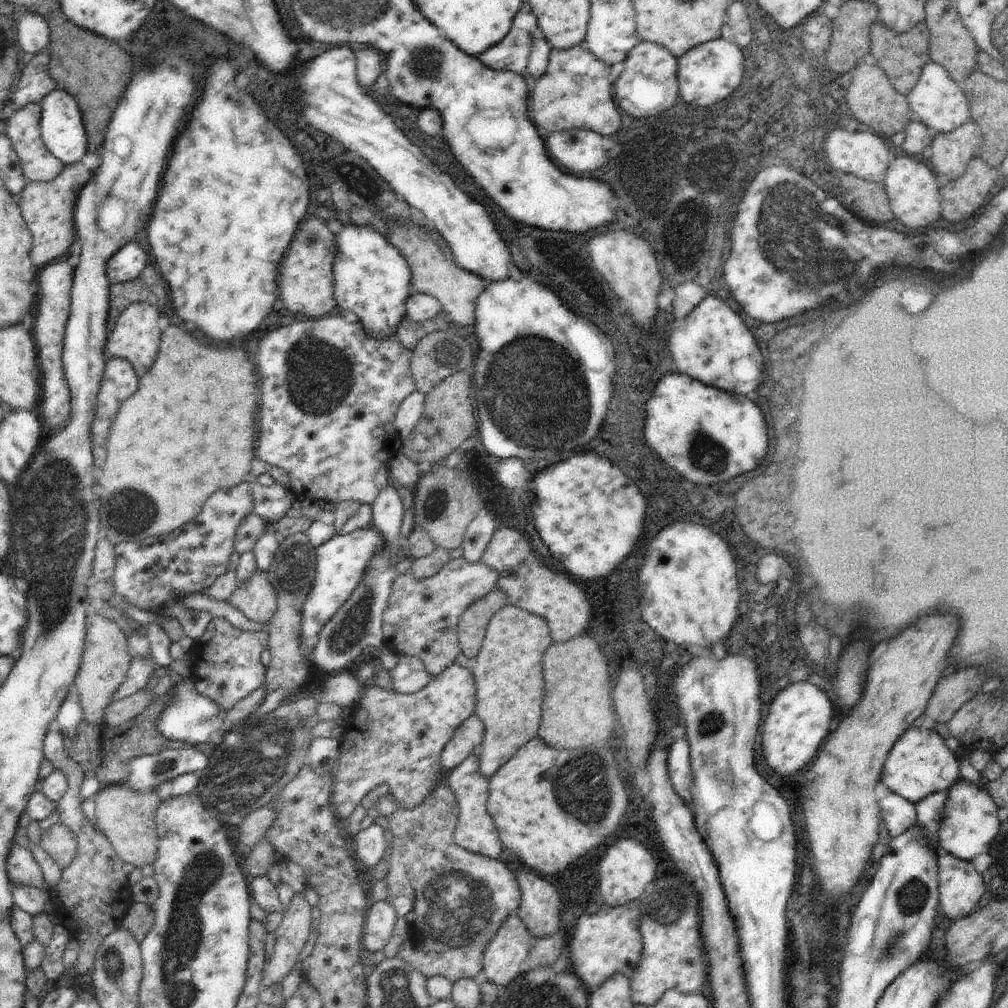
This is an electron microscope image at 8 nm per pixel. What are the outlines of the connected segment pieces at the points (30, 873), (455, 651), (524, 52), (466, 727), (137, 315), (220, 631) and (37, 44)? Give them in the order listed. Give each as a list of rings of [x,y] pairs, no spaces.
[[[12,843],[10,848],[6,870],[12,887],[20,884],[20,886],[38,888],[43,882],[42,869],[34,860],[31,850],[28,847],[18,846],[16,843]]]
[[[462,557],[450,559],[432,578],[416,580],[412,571],[398,575],[383,612],[383,647],[395,651],[399,656],[418,657],[436,678],[454,664],[461,652],[458,623],[462,613],[494,589],[498,578],[500,574],[482,561],[470,564]]]
[[[511,26],[510,32],[498,43],[478,56],[486,68],[521,74],[528,64],[533,42],[532,33]]]
[[[472,714],[469,716],[452,735],[448,744],[444,746],[441,754],[441,765],[446,770],[458,768],[470,753],[477,752],[483,741],[484,725],[482,720]]]
[[[134,302],[130,304],[116,320],[114,330],[108,333],[106,351],[111,355],[105,357],[105,361],[112,358],[123,358],[128,360],[136,371],[136,376],[142,378],[144,372],[148,372],[148,368],[156,362],[162,333],[158,327],[161,313],[158,311],[157,305],[151,305],[147,302]]]
[[[212,617],[204,634],[195,640],[191,656],[193,675],[196,676],[196,690],[206,698],[214,700],[228,711],[236,706],[245,696],[256,690],[264,683],[266,666],[262,664],[261,654],[269,646],[269,629],[261,631],[246,631],[236,628],[231,622],[222,617]]]
[[[32,8],[28,14],[20,14],[16,40],[18,41],[21,53],[38,54],[47,49],[51,44],[51,31],[48,22]]]

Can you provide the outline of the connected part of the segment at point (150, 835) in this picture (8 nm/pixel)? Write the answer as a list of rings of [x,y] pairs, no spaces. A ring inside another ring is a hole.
[[[122,784],[103,786],[95,795],[95,816],[98,828],[107,836],[114,852],[124,863],[144,868],[157,859],[158,835],[156,810],[162,795],[159,791],[138,792]]]

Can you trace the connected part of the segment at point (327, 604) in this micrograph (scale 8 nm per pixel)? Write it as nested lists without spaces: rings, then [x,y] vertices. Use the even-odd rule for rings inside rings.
[[[375,527],[356,529],[343,535],[334,535],[328,542],[316,549],[317,570],[312,588],[307,594],[302,609],[302,646],[314,650],[320,630],[336,614],[336,611],[350,598],[358,584],[362,582],[370,560],[382,552],[387,544],[384,534]]]

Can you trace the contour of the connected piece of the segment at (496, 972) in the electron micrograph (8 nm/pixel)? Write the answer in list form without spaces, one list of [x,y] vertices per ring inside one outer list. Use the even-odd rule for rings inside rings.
[[[515,914],[508,916],[486,947],[482,958],[483,968],[476,980],[481,984],[492,982],[508,988],[523,974],[521,964],[528,958],[534,943],[533,936],[520,917]]]

